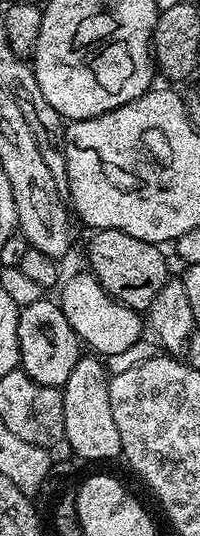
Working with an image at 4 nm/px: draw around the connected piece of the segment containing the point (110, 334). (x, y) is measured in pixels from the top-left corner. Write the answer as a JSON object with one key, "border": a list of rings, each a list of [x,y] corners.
{"border":[[[82,269],[79,275],[63,282],[60,287],[62,299],[60,306],[64,317],[68,317],[68,325],[78,334],[79,340],[86,343],[91,352],[107,357],[112,353],[124,353],[124,349],[132,349],[144,335],[144,319],[137,311],[133,311],[120,300],[112,298],[102,288],[100,281],[89,270]]]}

